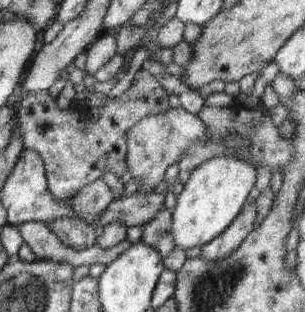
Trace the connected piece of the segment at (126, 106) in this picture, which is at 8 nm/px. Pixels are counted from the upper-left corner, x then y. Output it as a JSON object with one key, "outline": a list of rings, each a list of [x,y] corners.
{"outline":[[[144,69],[134,75],[130,89],[121,96],[109,98],[106,96],[102,107],[99,107],[97,116],[89,116],[86,101],[72,102],[67,109],[59,109],[57,98],[52,98],[47,91],[27,93],[20,101],[16,115],[16,126],[20,132],[25,148],[37,151],[43,159],[44,171],[47,179],[47,188],[56,200],[71,199],[80,189],[92,181],[101,179],[109,169],[119,178],[127,171],[127,129],[136,125],[146,116],[166,113],[171,107],[168,103],[169,95],[161,87],[159,81]]]}

